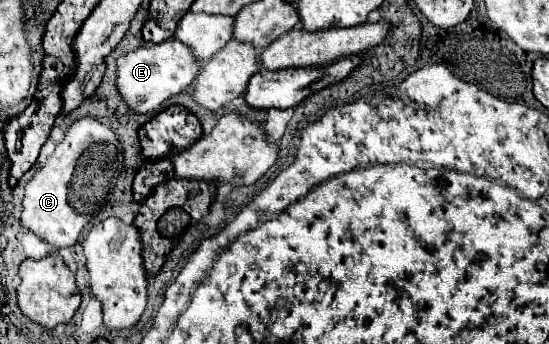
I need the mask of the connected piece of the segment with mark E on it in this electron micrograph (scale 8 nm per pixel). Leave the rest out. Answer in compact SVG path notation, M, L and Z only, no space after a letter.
M167 39L163 43L145 43L137 51L131 51L117 59L117 87L123 101L137 113L149 113L157 109L169 97L189 87L201 71L199 61L191 49L179 39Z

